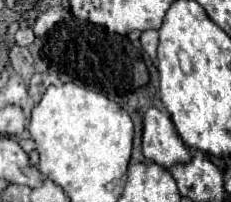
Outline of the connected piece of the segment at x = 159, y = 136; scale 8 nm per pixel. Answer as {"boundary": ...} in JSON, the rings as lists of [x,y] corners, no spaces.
{"boundary":[[[149,108],[143,118],[143,156],[159,166],[171,168],[175,164],[187,164],[191,150],[179,138],[167,112]]]}

